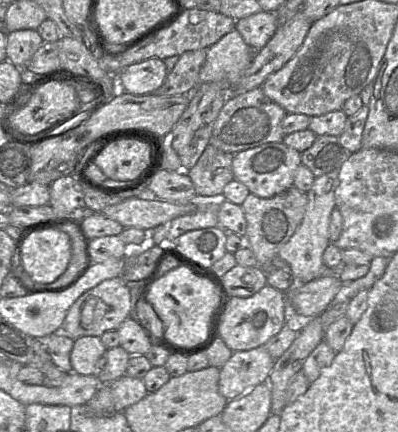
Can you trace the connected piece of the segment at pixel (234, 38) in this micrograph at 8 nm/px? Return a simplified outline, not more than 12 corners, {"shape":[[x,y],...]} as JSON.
{"shape":[[237,30],[207,48],[199,83],[234,85],[255,51]]}

